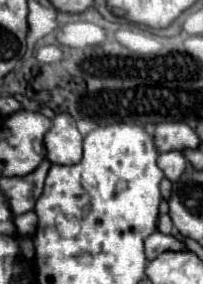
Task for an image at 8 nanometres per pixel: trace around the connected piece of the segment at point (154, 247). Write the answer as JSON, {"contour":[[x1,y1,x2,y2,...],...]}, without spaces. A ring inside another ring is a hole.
{"contour":[[155,231,145,239,147,261,153,261,157,255,161,255,165,251,183,251,183,249,185,249,185,245,181,241,177,241,173,235,163,235,161,231]]}

